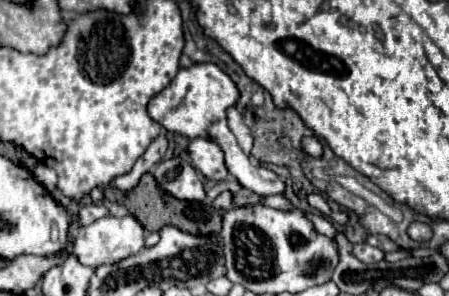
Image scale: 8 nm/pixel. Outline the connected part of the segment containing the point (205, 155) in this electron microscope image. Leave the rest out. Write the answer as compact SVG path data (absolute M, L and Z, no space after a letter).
M196 138L188 144L188 152L192 158L192 166L200 170L208 180L226 180L228 170L224 164L224 152L210 138Z

